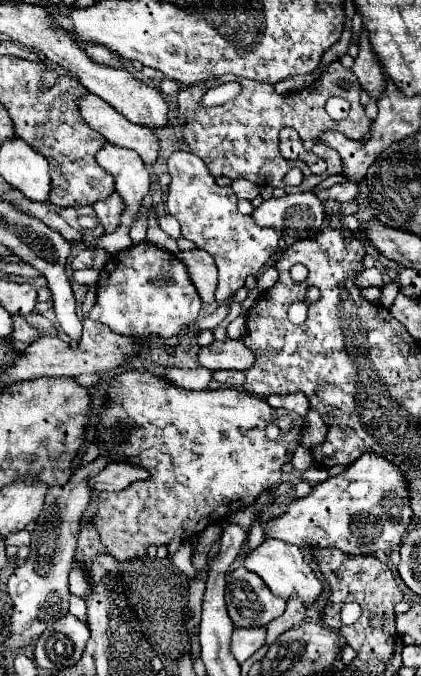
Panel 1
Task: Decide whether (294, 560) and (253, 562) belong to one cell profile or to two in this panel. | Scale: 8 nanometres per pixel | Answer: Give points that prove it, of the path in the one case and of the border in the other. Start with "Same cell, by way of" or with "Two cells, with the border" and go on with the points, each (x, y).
Same cell, by way of (274, 563)

